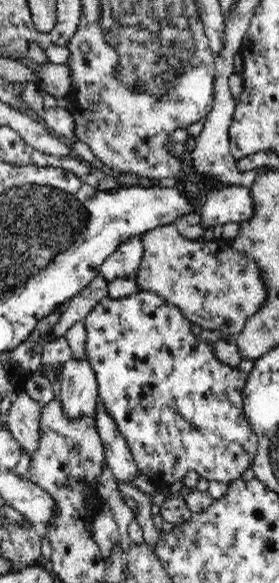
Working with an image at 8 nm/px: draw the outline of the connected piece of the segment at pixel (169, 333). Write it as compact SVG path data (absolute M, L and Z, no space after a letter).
M139 290L129 297L121 297L121 299L111 299L107 295L86 315L84 324L87 332L86 359L96 375L101 407L113 418L117 429L125 438L139 472L147 476L157 489L162 487L177 488L189 471L197 472L207 482L218 481L225 484L237 480L244 471L252 468L254 458L258 453L258 437L244 414L243 389L248 374L238 367L225 365L217 359L213 353L213 344L209 344L193 333L191 330L192 323L185 318L185 314L181 313L177 306L167 304L159 294L145 290Z

